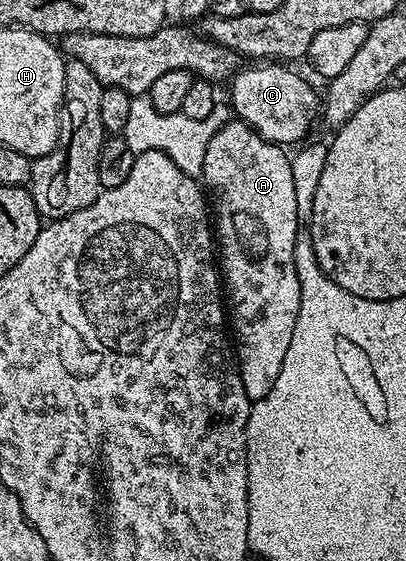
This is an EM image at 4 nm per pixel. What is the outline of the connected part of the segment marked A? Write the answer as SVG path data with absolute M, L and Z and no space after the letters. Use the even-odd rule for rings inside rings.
M232 119L209 140L201 174L202 184L213 202L217 253L221 258L221 277L229 302L229 325L234 333L233 349L237 354L245 395L252 403L265 399L273 383L277 383L281 363L285 363L285 351L289 351L289 343L293 340L293 327L297 327L297 311L301 307L301 283L295 270L295 240L301 228L301 218L297 211L297 191L293 187L291 157L283 153L286 152L280 146L267 141L244 121Z

